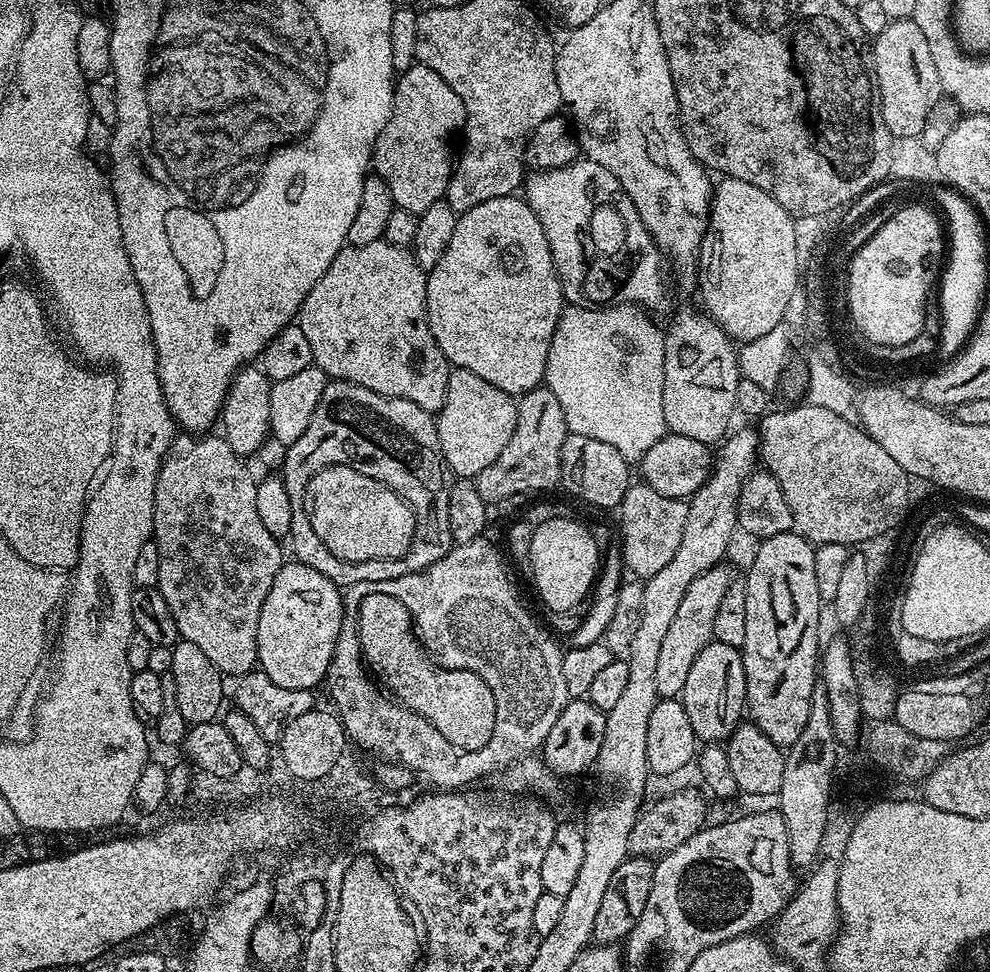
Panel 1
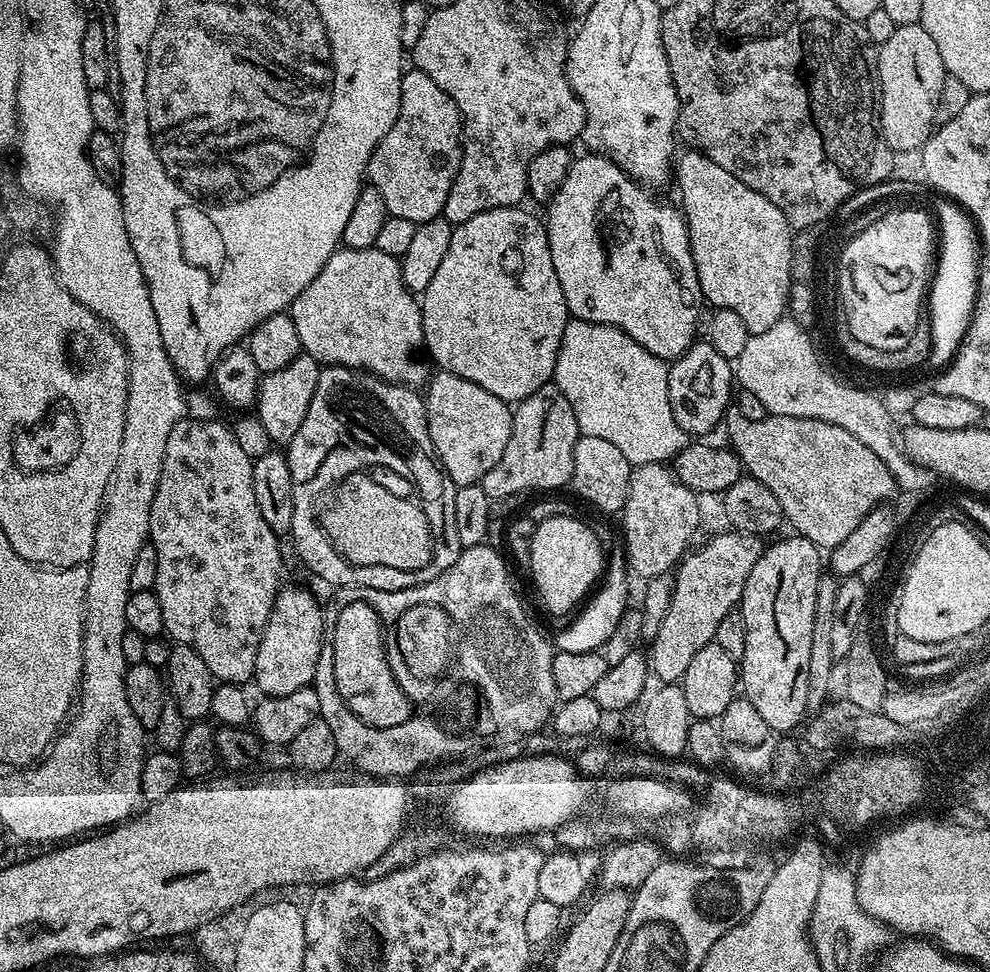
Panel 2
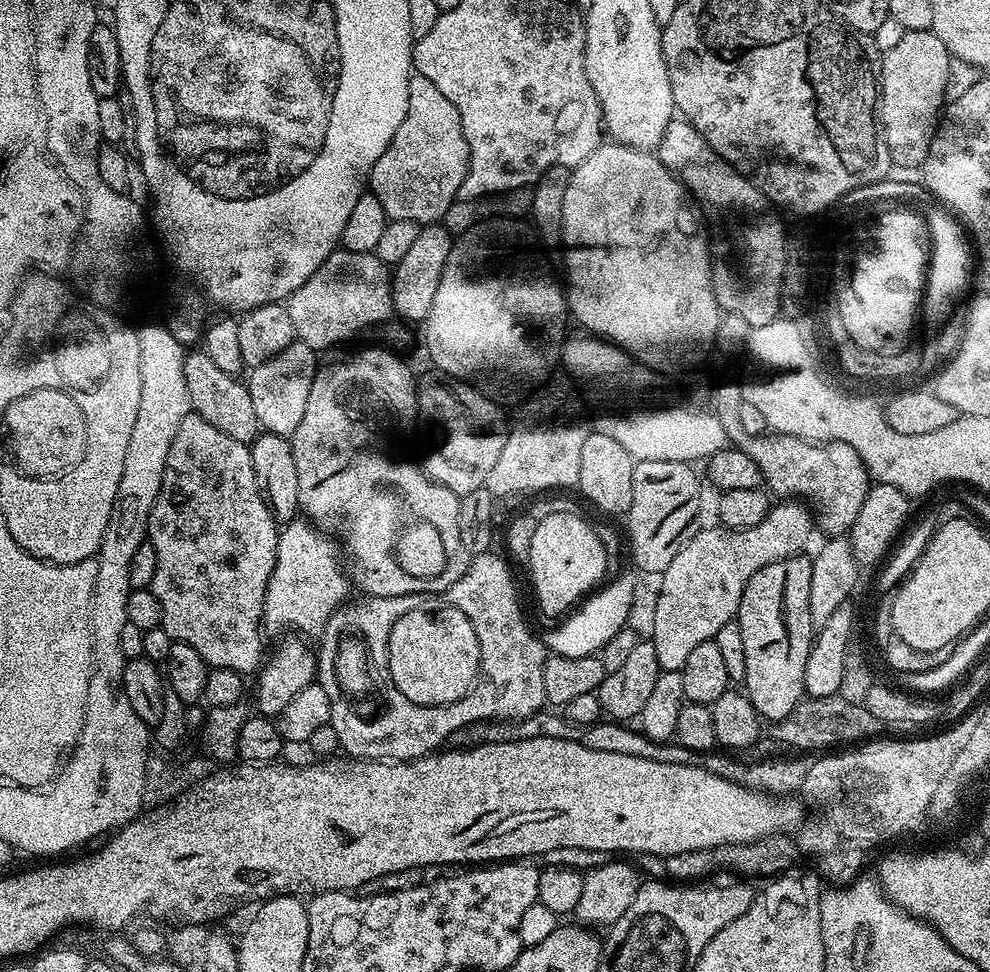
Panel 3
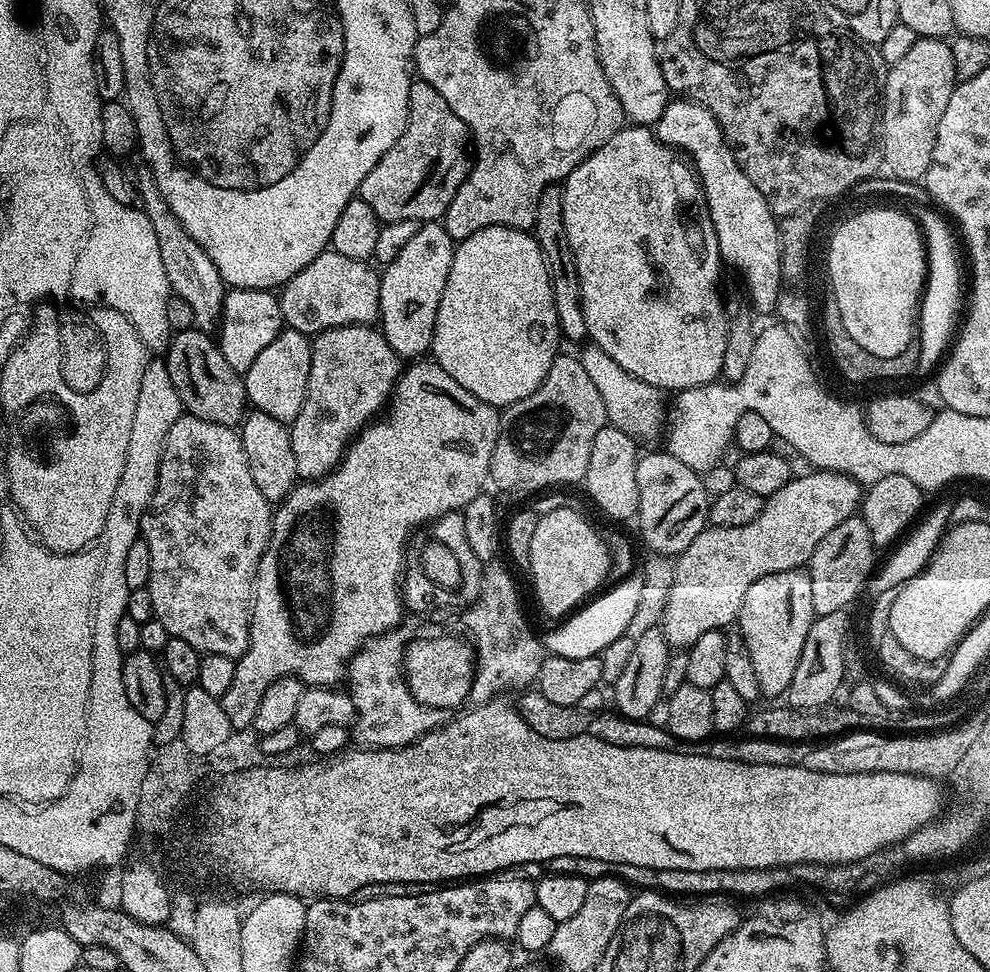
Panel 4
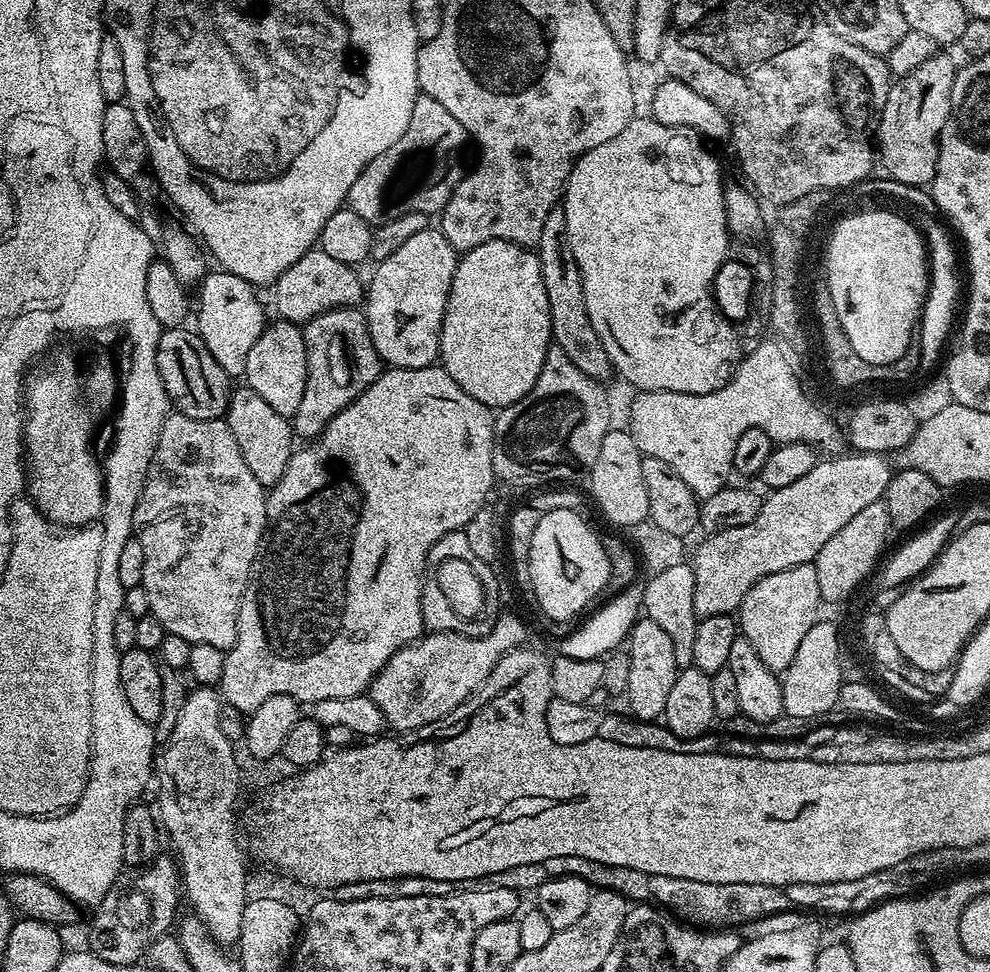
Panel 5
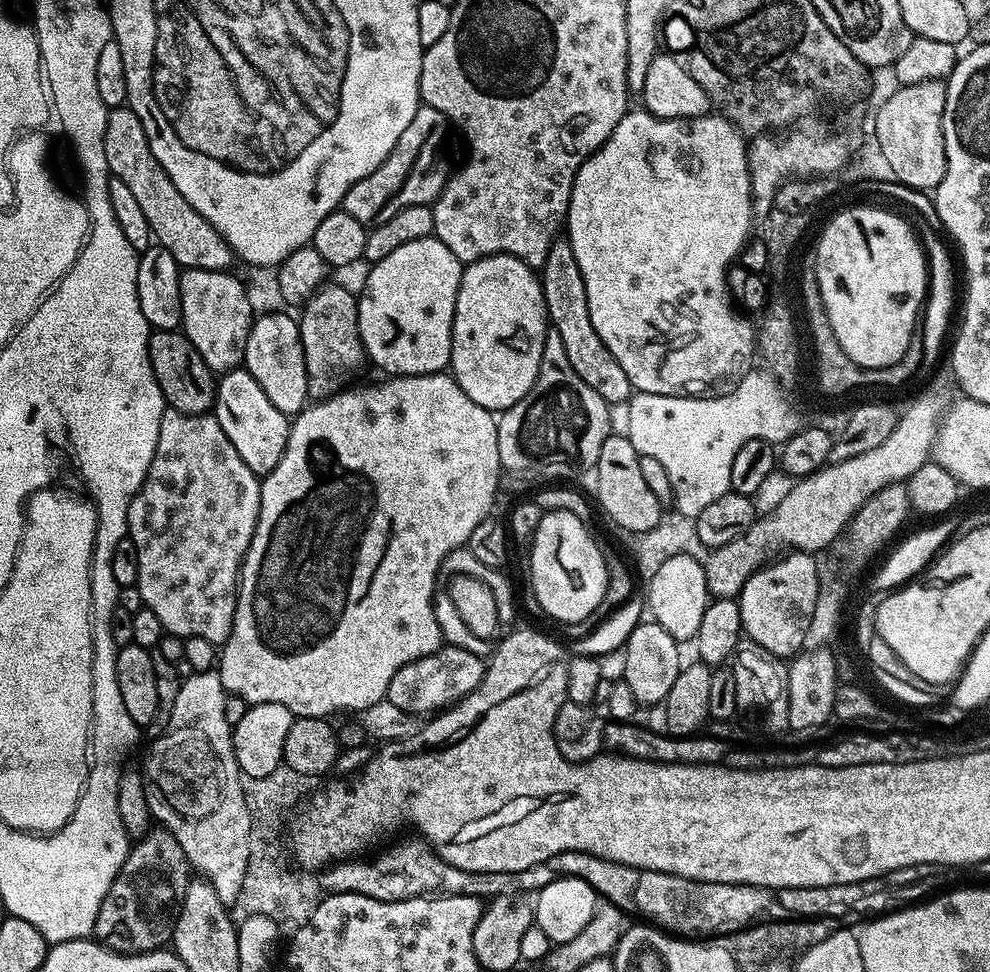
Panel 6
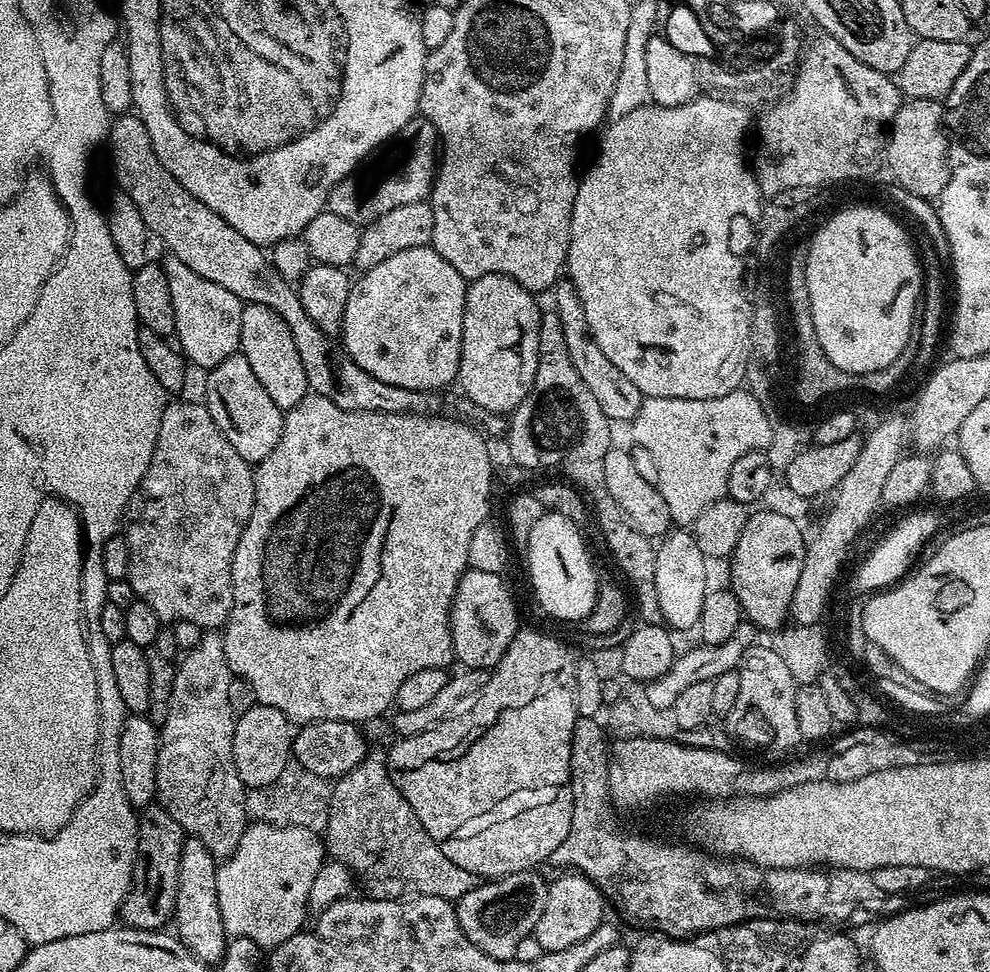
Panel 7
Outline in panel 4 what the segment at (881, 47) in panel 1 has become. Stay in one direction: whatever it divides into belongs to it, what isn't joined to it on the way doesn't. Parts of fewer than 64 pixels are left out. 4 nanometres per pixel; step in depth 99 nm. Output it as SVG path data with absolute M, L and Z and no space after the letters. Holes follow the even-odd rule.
M918 38L902 59L887 69L882 115L878 120L878 143L883 171L888 171L887 175L893 181L923 181L932 165L938 122L942 122L946 102L950 102L950 94L956 89L957 83L951 43L944 38Z

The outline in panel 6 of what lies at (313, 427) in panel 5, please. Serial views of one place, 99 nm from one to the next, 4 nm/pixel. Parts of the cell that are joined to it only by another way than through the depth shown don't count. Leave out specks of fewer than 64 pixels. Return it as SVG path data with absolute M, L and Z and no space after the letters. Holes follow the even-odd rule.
M325 283L308 297L299 313L300 337L306 358L308 395L313 401L328 399L341 387L340 379L366 364L362 338L358 334L358 310L355 291L340 284Z

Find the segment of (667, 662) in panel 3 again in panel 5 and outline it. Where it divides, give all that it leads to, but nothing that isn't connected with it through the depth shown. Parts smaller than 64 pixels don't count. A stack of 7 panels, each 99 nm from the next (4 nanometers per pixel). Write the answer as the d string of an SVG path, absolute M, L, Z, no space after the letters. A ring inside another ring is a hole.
M849 451L849 456L832 456L829 460L817 459L814 470L809 470L803 478L798 478L791 486L769 491L763 497L758 518L746 522L746 526L734 526L734 530L722 530L705 535L704 541L696 548L696 557L690 560L694 574L694 610L697 617L714 614L732 614L750 594L750 590L762 578L778 574L778 570L790 570L799 564L811 564L818 550L850 522L866 506L883 501L888 483L892 481L894 468L887 464L879 452Z

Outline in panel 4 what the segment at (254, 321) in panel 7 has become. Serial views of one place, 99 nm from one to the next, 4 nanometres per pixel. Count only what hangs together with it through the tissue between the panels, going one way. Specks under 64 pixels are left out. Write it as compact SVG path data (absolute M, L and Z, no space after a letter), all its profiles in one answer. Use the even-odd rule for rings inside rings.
M285 327L270 342L270 346L262 349L262 354L254 358L250 370L243 372L244 389L248 395L249 405L262 414L270 414L270 418L278 418L278 422L289 426L298 418L298 410L302 410L302 402L306 398L306 382L310 382L310 358L312 342L305 333Z

